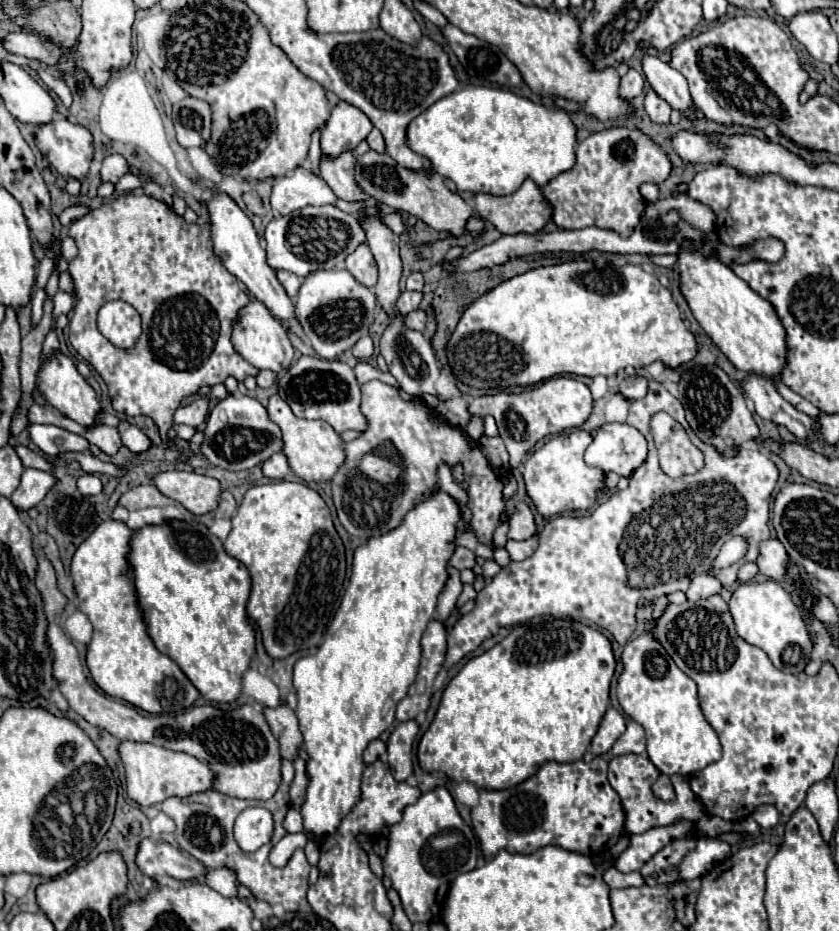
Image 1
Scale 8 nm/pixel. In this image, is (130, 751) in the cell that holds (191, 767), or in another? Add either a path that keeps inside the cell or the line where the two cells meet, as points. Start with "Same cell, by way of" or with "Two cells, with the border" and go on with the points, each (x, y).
Same cell, by way of (157, 779)

